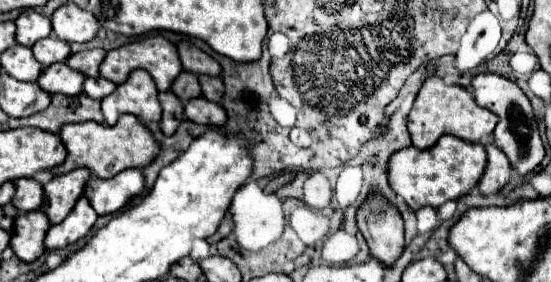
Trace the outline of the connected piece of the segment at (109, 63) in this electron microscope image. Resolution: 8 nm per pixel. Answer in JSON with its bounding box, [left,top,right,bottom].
[101,35,183,91]

